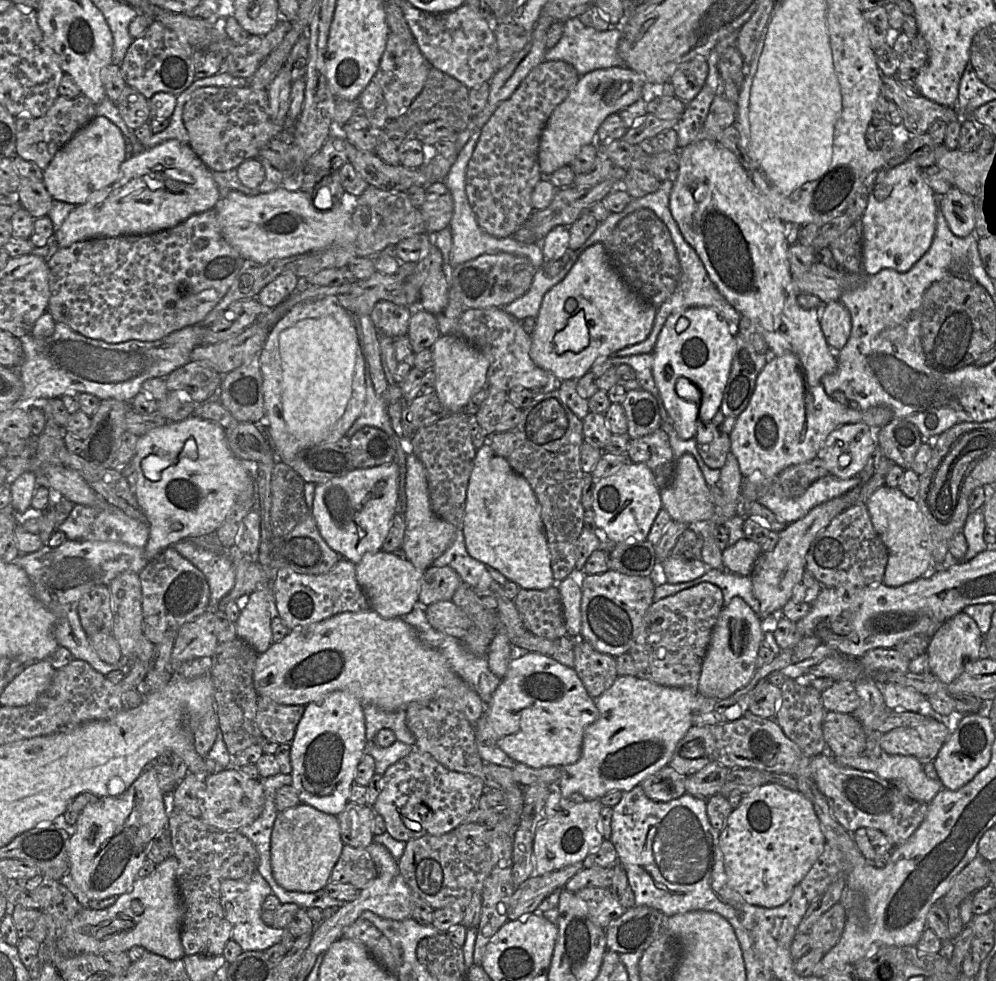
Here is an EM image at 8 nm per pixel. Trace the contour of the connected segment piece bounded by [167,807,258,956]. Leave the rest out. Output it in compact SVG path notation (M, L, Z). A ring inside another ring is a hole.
M174 807L168 815L167 827L178 860L176 883L184 910L180 931L184 953L220 956L231 939L231 924L220 903L221 882L251 876L257 870L258 853L252 842L238 831L222 831Z

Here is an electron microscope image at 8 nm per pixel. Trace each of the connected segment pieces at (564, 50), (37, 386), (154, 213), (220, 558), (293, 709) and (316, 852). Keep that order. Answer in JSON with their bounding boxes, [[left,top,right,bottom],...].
[[545,17,625,76],[16,322,207,404],[53,140,221,248],[173,539,235,612],[257,695,305,744],[271,804,344,892]]

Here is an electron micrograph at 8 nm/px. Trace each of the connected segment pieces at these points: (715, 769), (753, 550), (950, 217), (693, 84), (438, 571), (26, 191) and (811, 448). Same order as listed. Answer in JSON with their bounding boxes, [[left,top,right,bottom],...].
[[686,761,730,799],[722,538,760,576],[941,186,975,237],[670,56,708,103],[418,566,461,606],[15,178,53,219],[730,352,893,481]]

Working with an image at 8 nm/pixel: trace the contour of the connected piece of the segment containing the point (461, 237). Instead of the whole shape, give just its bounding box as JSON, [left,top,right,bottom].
[443,129,545,268]

